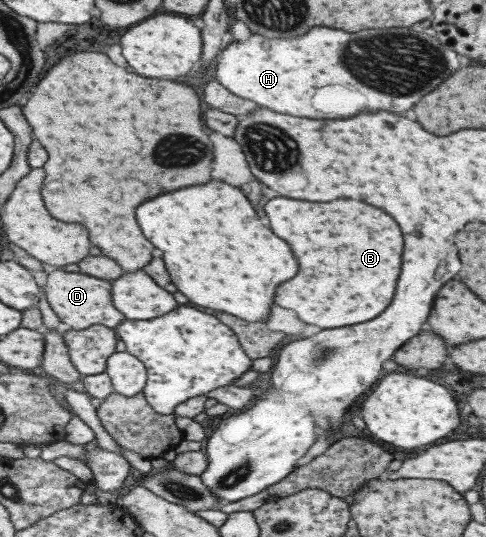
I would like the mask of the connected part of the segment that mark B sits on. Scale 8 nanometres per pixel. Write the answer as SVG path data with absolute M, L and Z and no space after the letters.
M284 197L270 199L264 205L264 213L270 221L274 235L278 235L288 243L298 263L298 273L292 279L280 283L280 287L276 287L274 293L276 305L284 309L292 309L300 321L318 325L320 329L370 321L380 311L386 309L394 293L394 283L400 271L400 253L402 253L400 229L386 213L362 201L352 201L352 199L310 203L310 201L296 201Z

